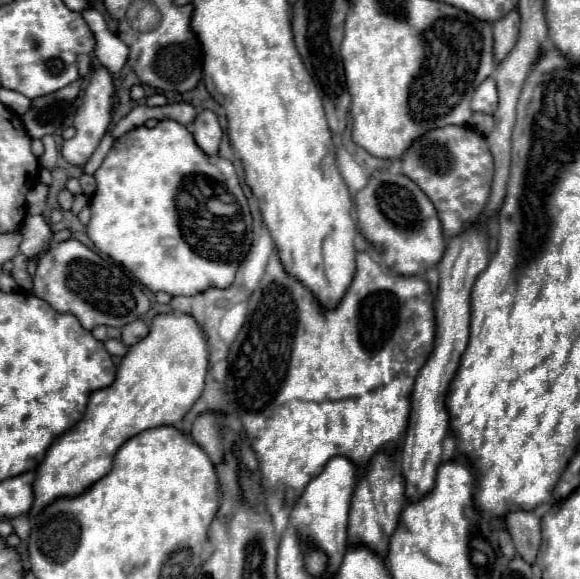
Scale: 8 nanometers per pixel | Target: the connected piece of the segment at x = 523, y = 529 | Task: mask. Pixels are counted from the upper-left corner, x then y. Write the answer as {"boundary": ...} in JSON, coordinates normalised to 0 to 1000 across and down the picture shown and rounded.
{"boundary":[[[879,883],[869,896],[893,959],[921,972],[931,941],[931,893],[921,883]]]}

